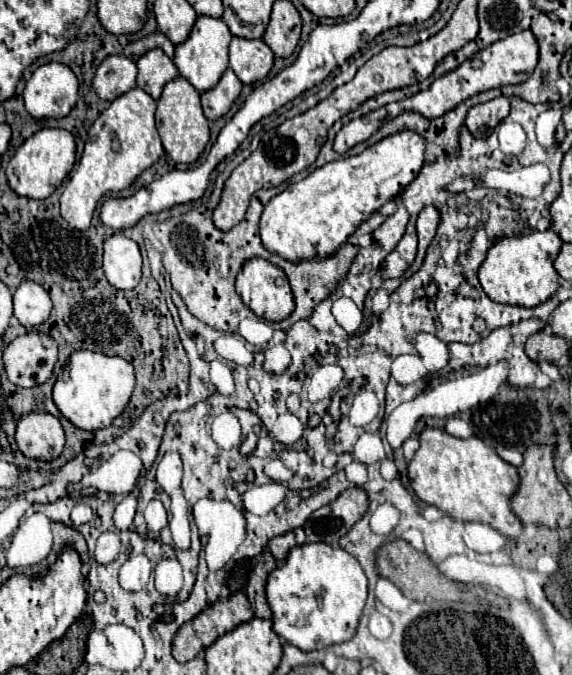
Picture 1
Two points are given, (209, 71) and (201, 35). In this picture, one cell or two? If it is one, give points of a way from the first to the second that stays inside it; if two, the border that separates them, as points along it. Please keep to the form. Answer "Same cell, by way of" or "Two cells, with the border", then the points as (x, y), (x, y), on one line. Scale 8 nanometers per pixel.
Same cell, by way of (211, 53)

